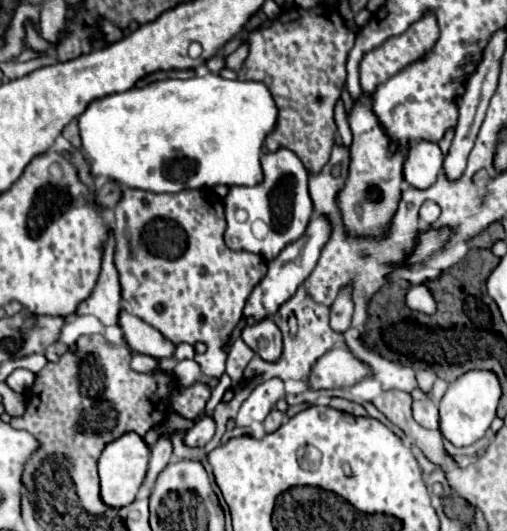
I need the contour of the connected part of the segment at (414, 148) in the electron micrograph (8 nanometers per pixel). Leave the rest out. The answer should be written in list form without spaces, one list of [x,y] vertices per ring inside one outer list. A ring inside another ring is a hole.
[[[412,142],[404,160],[404,180],[418,190],[430,188],[442,170],[442,162],[444,154],[438,144]]]

